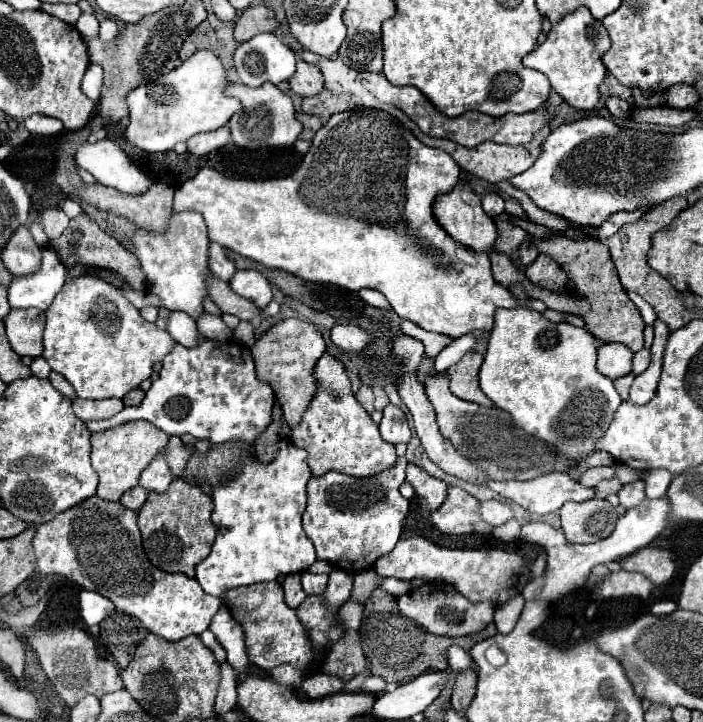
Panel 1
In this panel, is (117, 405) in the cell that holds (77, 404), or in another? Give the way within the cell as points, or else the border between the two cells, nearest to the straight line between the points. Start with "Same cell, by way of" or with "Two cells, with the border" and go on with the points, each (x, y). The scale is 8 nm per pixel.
Same cell, by way of (93, 414)

